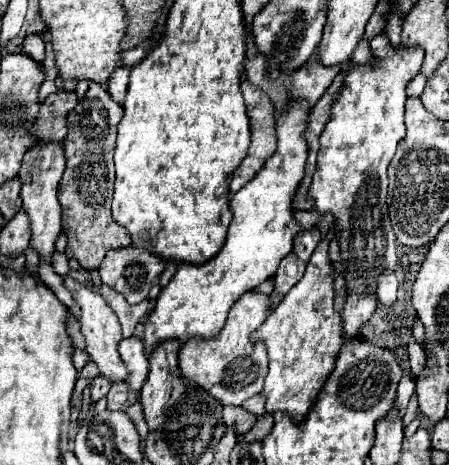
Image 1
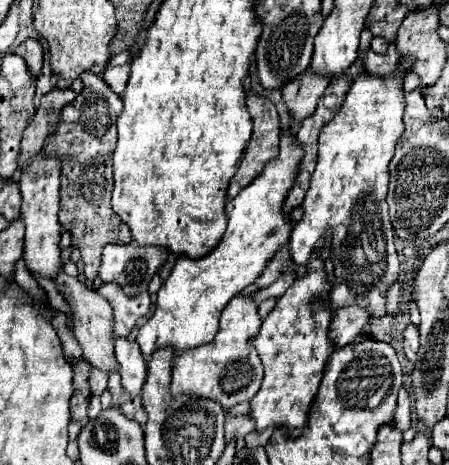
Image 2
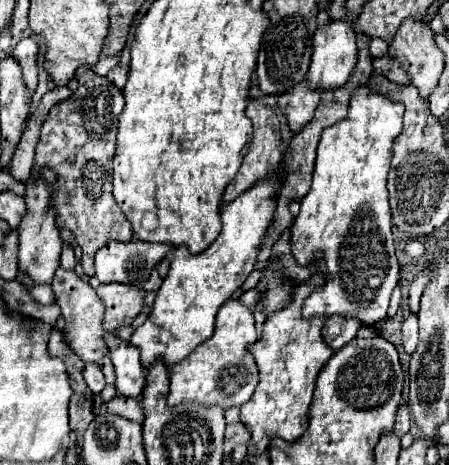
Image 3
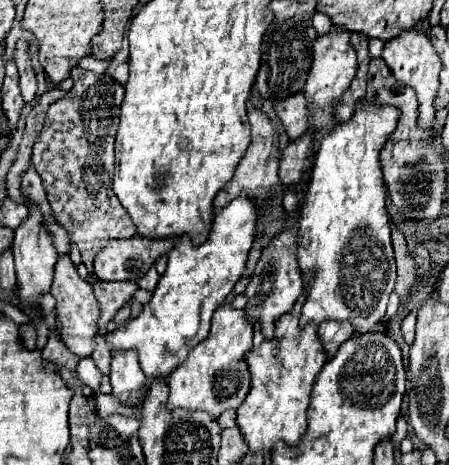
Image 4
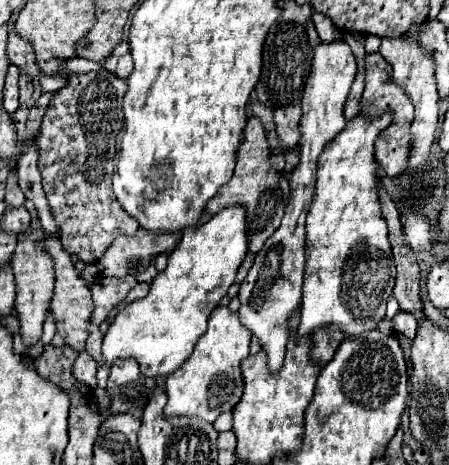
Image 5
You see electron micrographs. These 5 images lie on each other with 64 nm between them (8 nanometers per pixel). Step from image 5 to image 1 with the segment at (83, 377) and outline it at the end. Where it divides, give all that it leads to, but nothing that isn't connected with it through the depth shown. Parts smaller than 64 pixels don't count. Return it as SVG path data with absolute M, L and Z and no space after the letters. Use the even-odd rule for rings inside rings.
M96 376L90 386L92 386L92 400L94 402L104 398L108 394L108 388L110 388L110 384L108 384L108 380L104 380L104 376Z

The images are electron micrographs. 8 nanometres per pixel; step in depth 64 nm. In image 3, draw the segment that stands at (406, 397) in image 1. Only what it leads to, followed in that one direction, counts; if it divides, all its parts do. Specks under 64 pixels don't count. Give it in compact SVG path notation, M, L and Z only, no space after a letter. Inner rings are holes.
M400 406L398 416L396 416L396 424L394 424L394 434L396 434L398 438L402 438L404 434L408 434L410 426L412 426L410 412L408 412L408 408L406 408L406 406Z

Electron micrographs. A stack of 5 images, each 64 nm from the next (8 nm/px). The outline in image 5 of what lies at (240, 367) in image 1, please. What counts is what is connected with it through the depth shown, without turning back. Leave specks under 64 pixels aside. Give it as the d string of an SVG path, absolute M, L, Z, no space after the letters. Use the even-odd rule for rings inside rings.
M214 308L204 336L194 346L190 358L166 378L168 404L164 416L196 416L214 422L222 412L232 410L242 396L240 362L248 356L252 334L240 324L238 314L228 308Z

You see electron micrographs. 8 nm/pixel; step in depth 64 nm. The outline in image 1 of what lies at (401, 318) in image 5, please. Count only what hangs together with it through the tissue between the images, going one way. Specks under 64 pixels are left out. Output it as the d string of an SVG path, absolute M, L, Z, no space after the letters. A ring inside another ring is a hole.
M412 336L408 346L406 346L406 352L408 352L408 360L410 360L410 368L414 372L414 376L418 376L418 372L424 368L424 348L422 344L416 342L416 338Z

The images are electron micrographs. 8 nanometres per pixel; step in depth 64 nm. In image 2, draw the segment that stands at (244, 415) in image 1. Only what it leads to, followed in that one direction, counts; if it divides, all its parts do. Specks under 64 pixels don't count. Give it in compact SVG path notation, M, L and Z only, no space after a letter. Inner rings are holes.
M238 416L238 418L228 418L226 420L226 442L246 438L254 430L254 424L248 416Z

